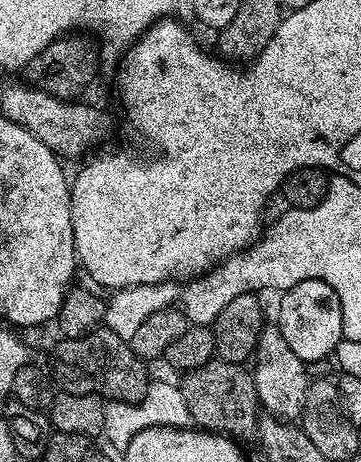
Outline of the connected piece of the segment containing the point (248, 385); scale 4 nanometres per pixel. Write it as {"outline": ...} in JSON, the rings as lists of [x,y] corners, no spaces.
{"outline":[[[212,360],[193,368],[178,379],[177,385],[196,427],[216,434],[226,434],[236,440],[254,439],[259,419],[259,397],[255,391],[252,371],[237,362]]]}

